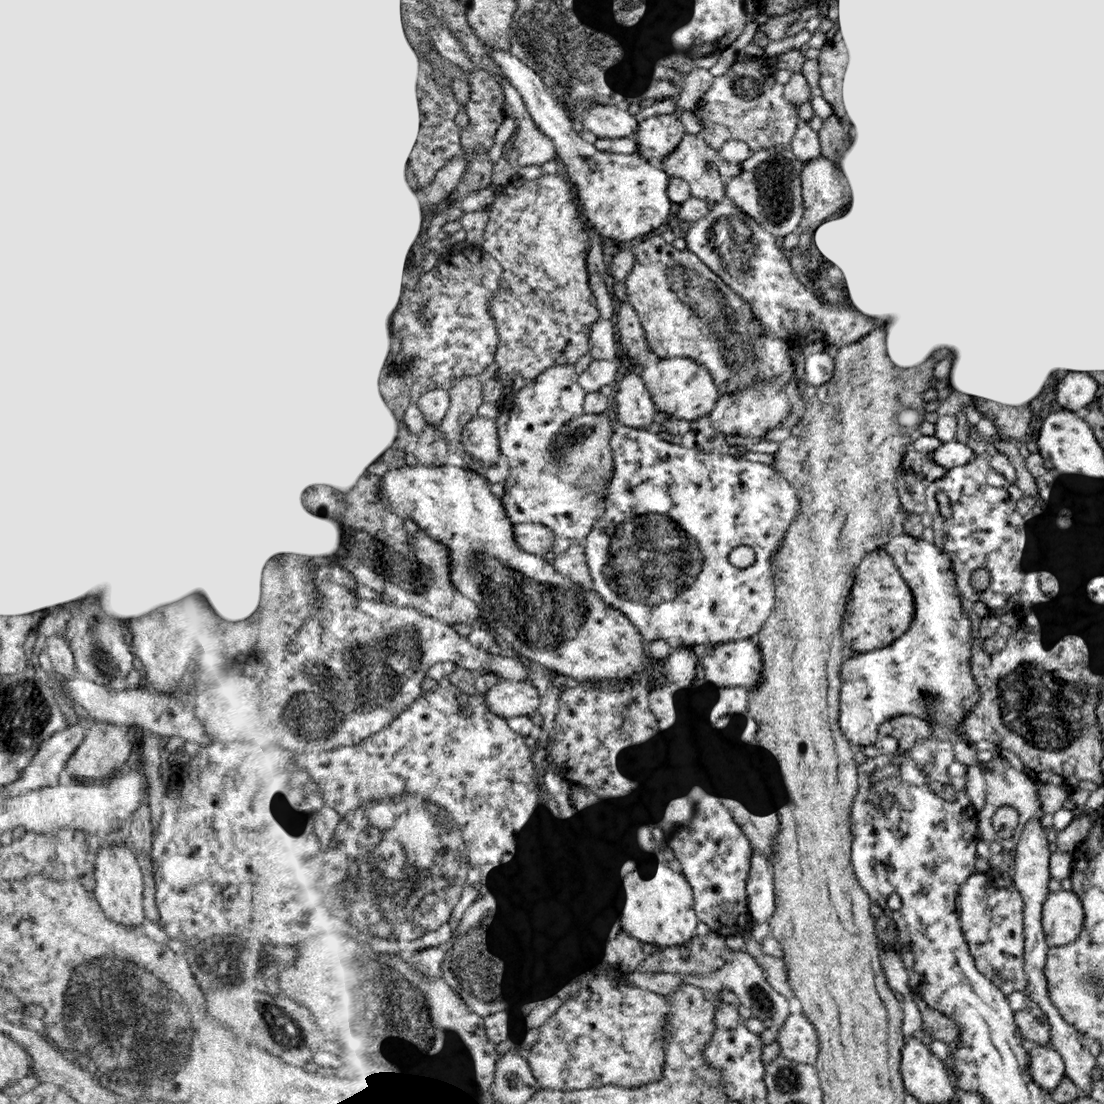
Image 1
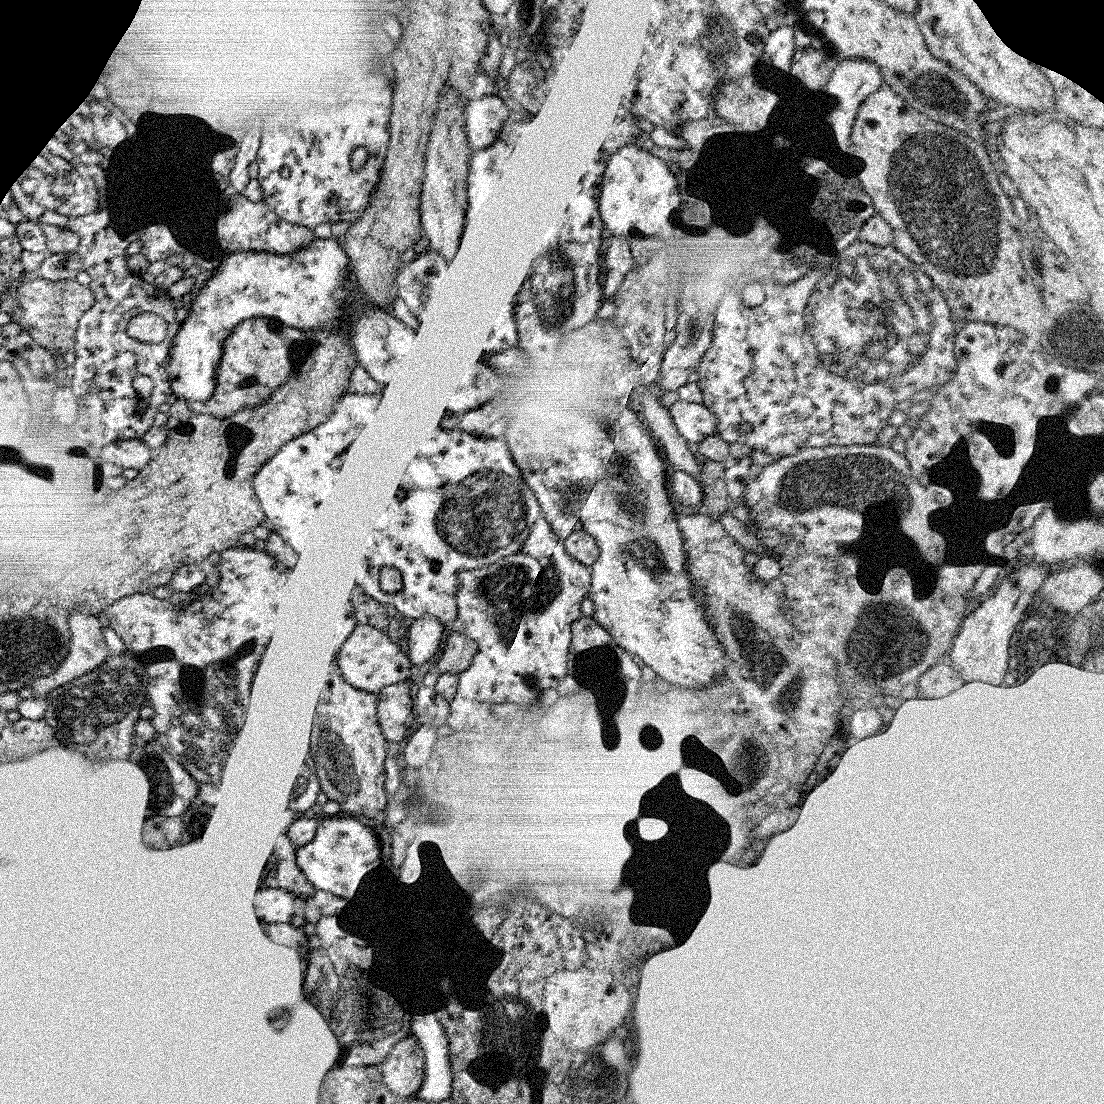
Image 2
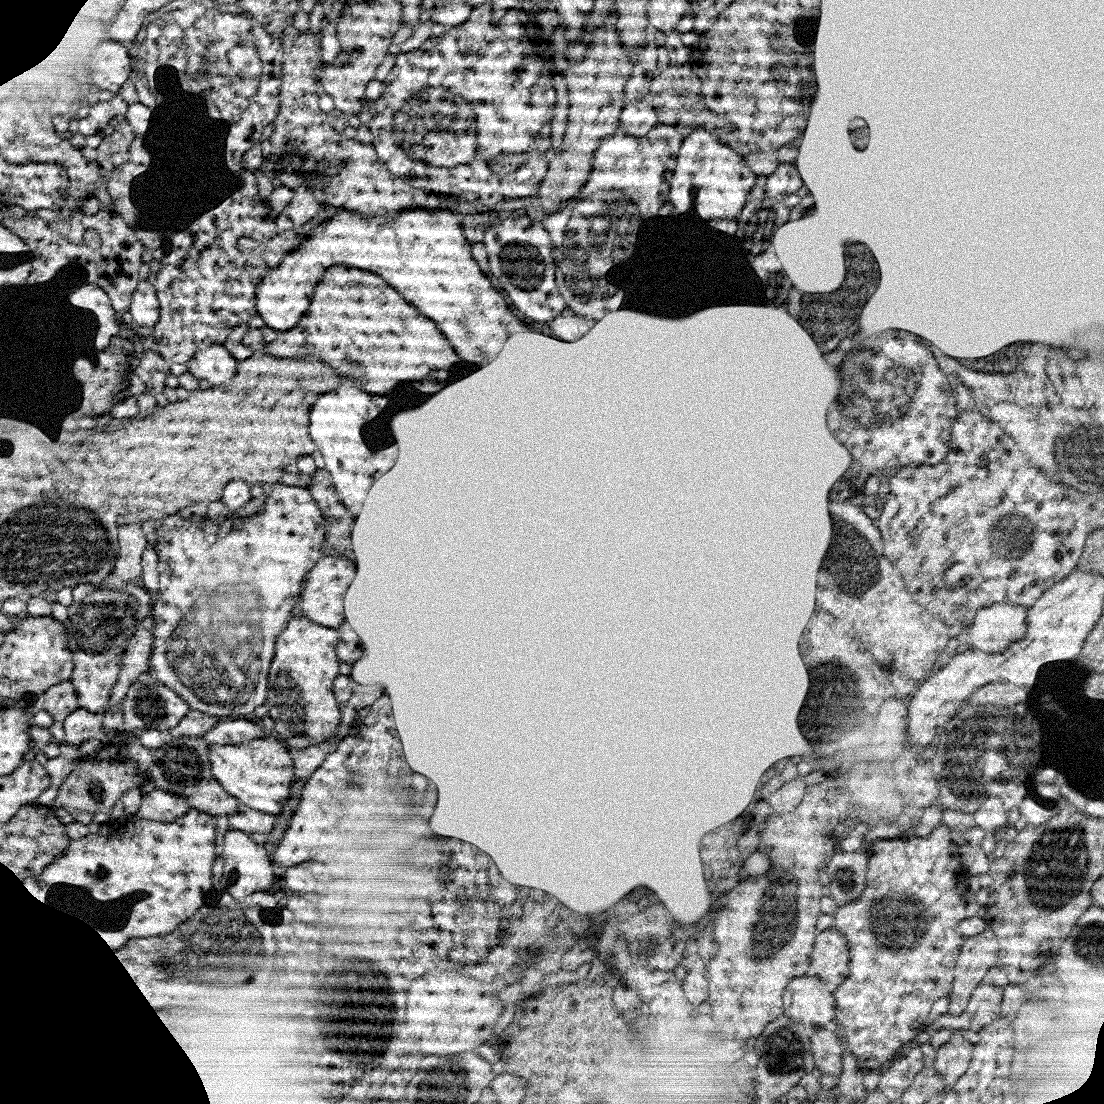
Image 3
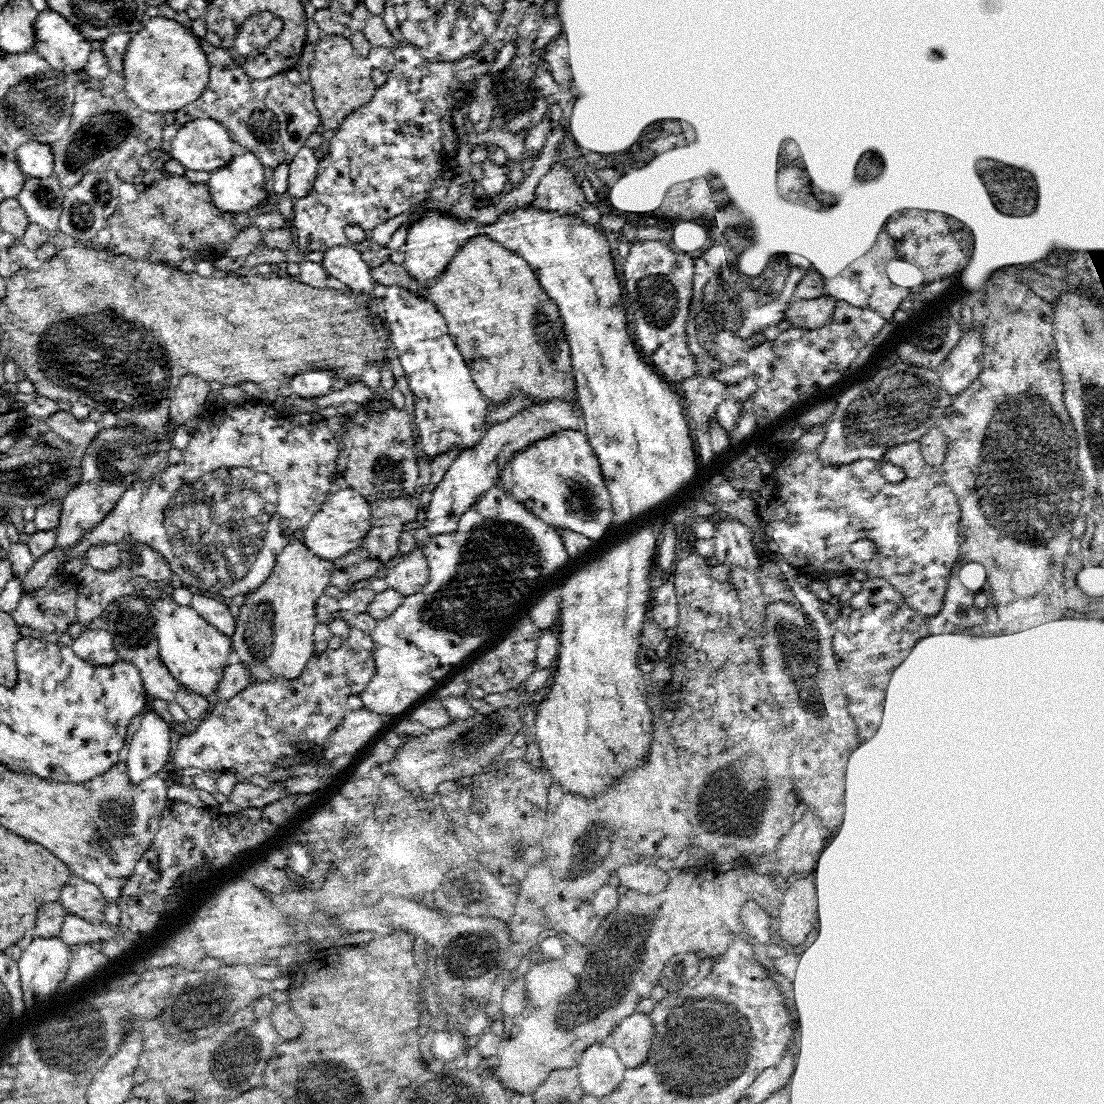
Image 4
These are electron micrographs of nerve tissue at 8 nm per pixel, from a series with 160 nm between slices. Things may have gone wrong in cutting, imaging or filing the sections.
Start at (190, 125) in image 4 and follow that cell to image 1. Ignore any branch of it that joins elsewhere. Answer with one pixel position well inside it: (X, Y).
(1077, 390)

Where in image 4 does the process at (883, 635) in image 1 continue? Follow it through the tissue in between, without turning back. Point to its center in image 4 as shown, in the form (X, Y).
(511, 336)

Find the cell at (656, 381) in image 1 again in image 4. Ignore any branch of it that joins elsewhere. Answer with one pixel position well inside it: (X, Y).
(340, 526)

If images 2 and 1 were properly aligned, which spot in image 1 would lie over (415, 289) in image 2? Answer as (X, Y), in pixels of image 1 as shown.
(753, 736)

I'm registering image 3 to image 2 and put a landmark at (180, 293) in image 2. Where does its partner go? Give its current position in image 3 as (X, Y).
(278, 219)

